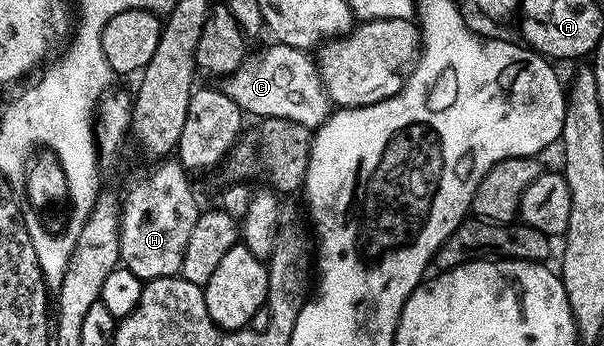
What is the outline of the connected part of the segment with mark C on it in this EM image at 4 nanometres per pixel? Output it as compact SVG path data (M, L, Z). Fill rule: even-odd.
M269 44L261 58L246 61L232 76L224 79L223 89L246 115L258 114L261 120L295 120L310 128L322 126L331 113L329 91L321 82L321 72L306 51Z

